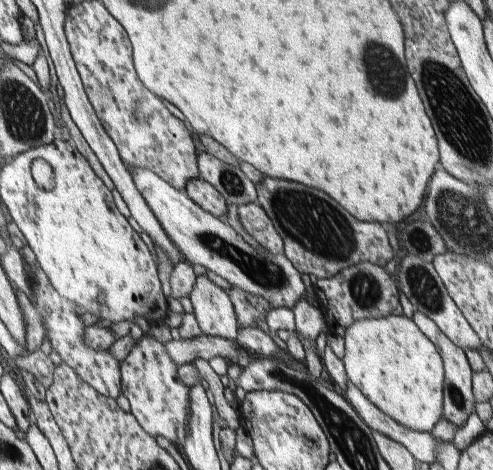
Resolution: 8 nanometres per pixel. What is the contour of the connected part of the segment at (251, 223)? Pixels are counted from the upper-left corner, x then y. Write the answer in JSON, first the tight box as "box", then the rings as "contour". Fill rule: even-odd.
{"box":[238,203,285,255],"contour":[[[256,203],[238,205],[238,220],[244,226],[244,230],[250,234],[252,240],[256,240],[268,252],[275,255],[284,255],[285,248],[271,217]]]}

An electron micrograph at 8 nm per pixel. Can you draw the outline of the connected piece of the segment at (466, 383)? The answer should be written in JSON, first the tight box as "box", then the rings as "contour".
{"box":[412,310,474,427],"contour":[[[415,310],[412,319],[423,332],[432,336],[432,340],[436,340],[436,344],[440,344],[440,352],[444,352],[444,360],[448,360],[448,396],[443,396],[443,404],[448,404],[448,416],[443,418],[460,427],[474,412],[472,368],[465,350],[456,345],[429,316]]]}

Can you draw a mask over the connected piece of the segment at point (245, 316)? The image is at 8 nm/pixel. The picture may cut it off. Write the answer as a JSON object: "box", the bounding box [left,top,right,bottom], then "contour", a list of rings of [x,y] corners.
{"box":[225,284,272,328],"contour":[[[231,284],[225,291],[231,297],[232,304],[235,304],[240,328],[257,327],[258,320],[265,320],[269,309],[272,310],[271,304],[264,297],[256,296],[240,287]]]}

